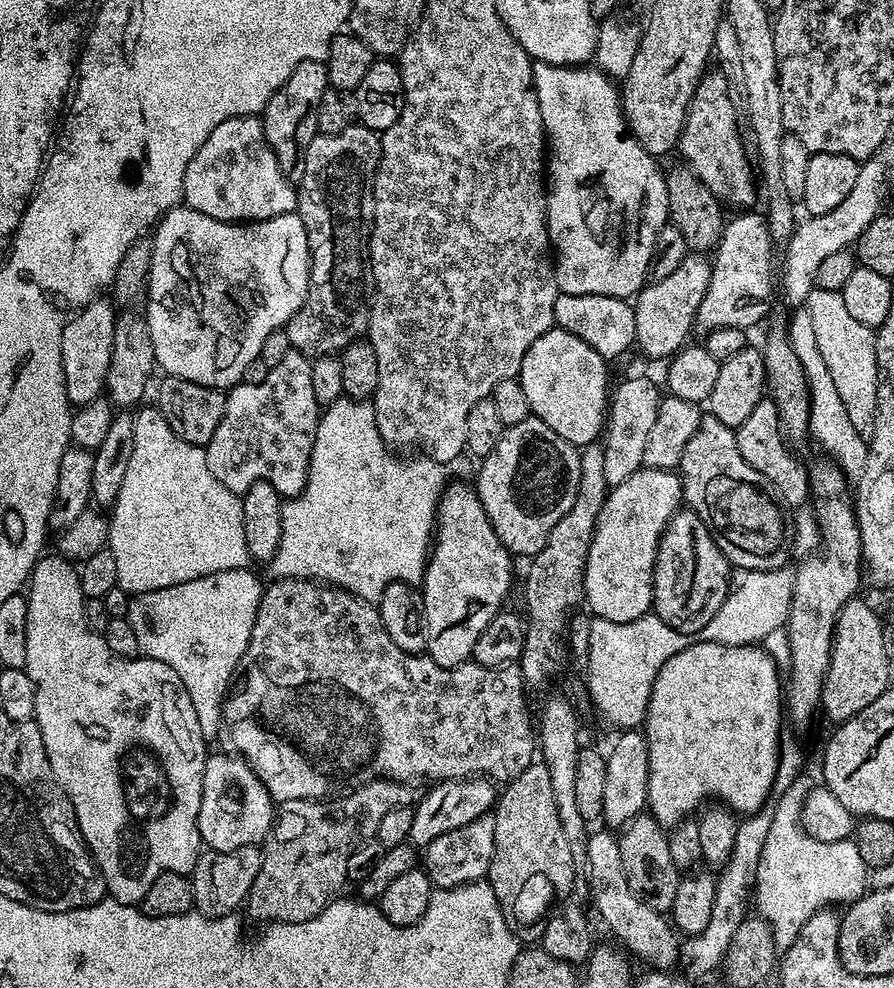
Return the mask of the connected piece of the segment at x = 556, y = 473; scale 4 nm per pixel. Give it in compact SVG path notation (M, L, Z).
M529 414L517 424L509 424L498 438L498 446L480 461L480 473L474 487L486 510L486 518L494 526L494 534L513 557L531 558L546 546L550 530L554 530L562 514L574 506L580 477L580 452L577 445L558 438L546 422Z

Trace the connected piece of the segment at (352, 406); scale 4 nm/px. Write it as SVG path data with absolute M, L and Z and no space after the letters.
M341 398L323 409L320 417L320 425L314 438L314 450L312 461L308 467L308 485L299 496L289 499L282 510L282 538L280 548L276 556L270 562L272 576L281 580L314 580L321 584L345 588L369 602L379 601L382 590L390 586L396 580L405 580L407 584L419 585L424 578L424 565L426 553L431 549L434 539L434 525L436 523L436 505L440 502L440 496L450 483L450 477L443 463L428 459L427 456L417 455L417 460L409 464L403 464L399 455L393 454L386 447L382 434L376 425L376 409L367 399L354 400Z

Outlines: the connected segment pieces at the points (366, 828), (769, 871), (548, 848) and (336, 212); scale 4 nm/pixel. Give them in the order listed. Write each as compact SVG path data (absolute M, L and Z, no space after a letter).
M381 778L359 785L343 798L283 801L281 808L284 809L275 813L272 831L262 844L262 870L258 870L258 878L254 878L254 886L248 892L246 901L249 914L256 920L277 924L305 924L310 918L322 914L324 907L337 899L339 892L336 891L346 884L350 858L375 837L382 818L395 808L415 805L418 792L412 788L415 787L408 782Z
M801 774L794 782L790 782L790 786L779 793L780 798L776 802L776 808L771 809L770 834L766 834L766 843L762 845L762 858L758 858L754 908L772 927L777 949L780 950L787 950L795 942L802 926L810 922L815 912L829 906L840 906L836 904L841 904L841 906L851 904L853 900L858 900L865 895L870 884L870 870L866 862L862 862L862 854L858 854L855 839L818 842L818 838L806 834L806 830L801 826L802 806L808 795L812 793L813 787L814 781L807 774Z
M533 762L526 770L522 770L522 774L518 774L518 778L503 785L494 805L494 858L490 862L487 882L498 898L498 906L508 925L514 930L521 930L532 928L536 923L537 927L549 915L553 907L552 895L556 892L552 880L572 880L576 872L578 866L572 861L570 842L566 842L566 833L562 830L562 822L558 820L558 802L554 802L550 770L546 770L543 762Z
M350 122L338 134L318 134L306 146L306 170L302 170L296 189L296 212L302 218L302 226L306 226L312 273L304 305L292 315L286 331L292 348L309 358L340 354L367 333L370 297L374 292L370 238L376 203L372 187L379 161L379 135L359 122Z

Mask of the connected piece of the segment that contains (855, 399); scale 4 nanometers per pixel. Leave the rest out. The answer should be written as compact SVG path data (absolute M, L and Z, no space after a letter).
M813 288L809 294L806 307L810 310L810 319L814 325L814 334L818 341L818 354L830 370L830 379L834 381L834 390L846 406L846 414L854 425L854 430L862 434L866 441L874 434L874 418L878 406L878 362L876 361L876 334L873 329L862 326L848 312L842 294L834 290Z

